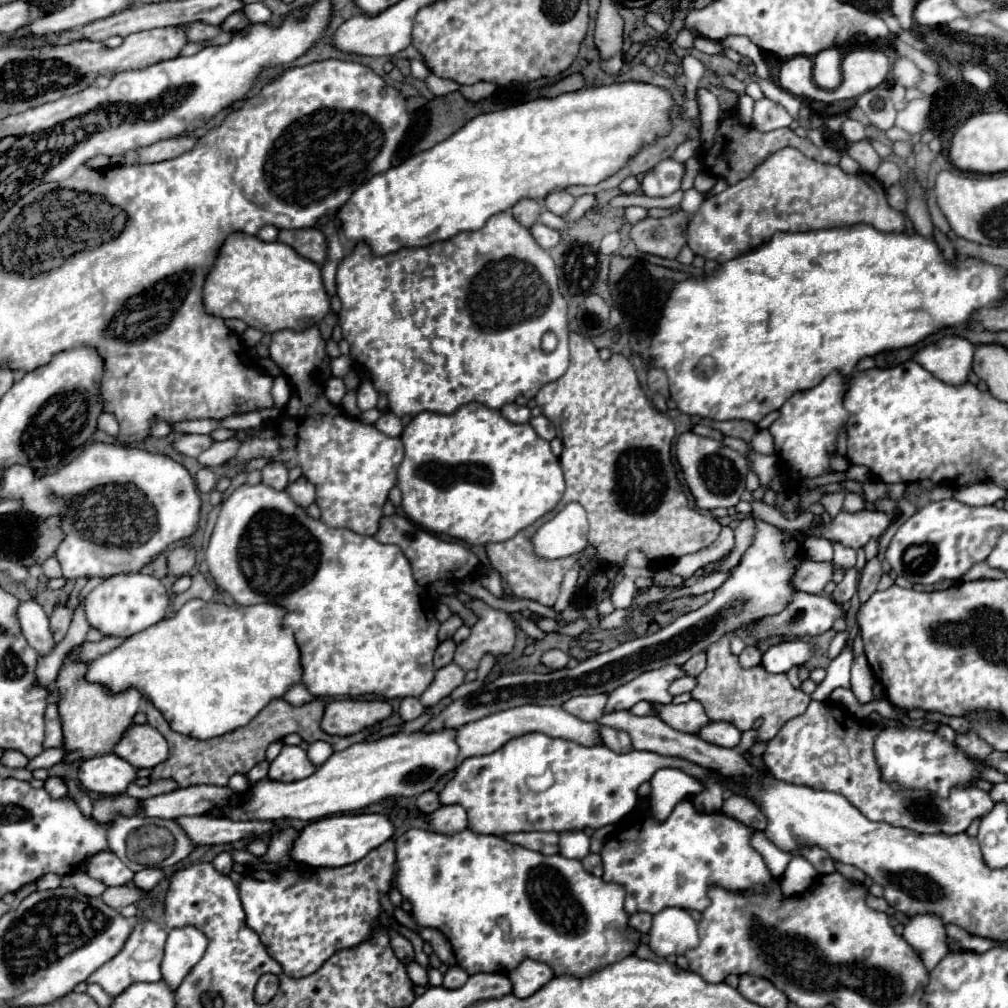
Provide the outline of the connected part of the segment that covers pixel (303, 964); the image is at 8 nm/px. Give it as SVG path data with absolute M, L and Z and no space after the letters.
M293 828L271 838L267 854L261 856L261 860L281 864L285 872L269 882L243 880L239 884L239 896L247 914L247 926L259 934L269 956L281 964L287 976L303 978L321 968L337 950L351 948L369 938L373 924L379 920L379 896L391 890L389 884L397 866L395 842L387 840L355 864L307 870L289 858L289 848L295 838L297 830Z

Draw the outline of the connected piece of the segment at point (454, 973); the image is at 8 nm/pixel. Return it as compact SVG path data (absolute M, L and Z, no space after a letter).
M453 966L447 970L447 974L443 978L443 986L445 988L461 988L467 982L467 978L469 978L469 974L463 968Z

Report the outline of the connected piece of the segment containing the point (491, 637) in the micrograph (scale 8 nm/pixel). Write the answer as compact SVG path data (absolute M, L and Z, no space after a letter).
M483 600L469 602L469 608L479 616L477 624L471 628L467 640L463 640L457 650L453 662L459 664L465 672L477 670L481 658L485 654L505 656L513 650L513 620L509 614L501 610L493 610Z

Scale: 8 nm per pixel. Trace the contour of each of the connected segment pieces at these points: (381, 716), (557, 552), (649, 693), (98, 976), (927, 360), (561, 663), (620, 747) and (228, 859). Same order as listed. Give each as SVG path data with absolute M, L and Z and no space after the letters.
M333 700L325 708L321 730L335 736L357 734L363 728L383 722L393 712L385 700Z
M579 502L567 504L531 538L537 558L559 560L587 548L587 514Z
M663 666L657 670L649 670L611 692L605 714L611 714L613 710L629 710L641 700L669 704L673 700L668 692L669 684L681 676L685 676L685 670L681 666Z
M137 920L133 934L129 936L129 940L125 942L123 950L109 960L107 964L103 964L99 970L95 970L87 982L97 982L109 996L117 996L123 990L127 990L133 982L159 982L161 980L161 970L159 964L163 960L163 946L165 946L165 938L167 932L163 926L159 926L157 922L151 920Z
M941 338L933 344L919 348L911 360L929 370L945 384L963 384L971 370L975 346L967 338Z
M547 650L543 656L541 656L541 664L549 666L551 670L561 670L567 666L569 662L569 654L563 652L563 650Z
M601 726L601 740L607 748L611 748L613 752L617 754L625 754L629 750L633 750L631 746L631 738L629 734L625 734L623 730L615 730L615 728L607 728L607 726Z
M222 852L213 861L214 867L222 874L229 875L233 869L233 860L229 852Z

